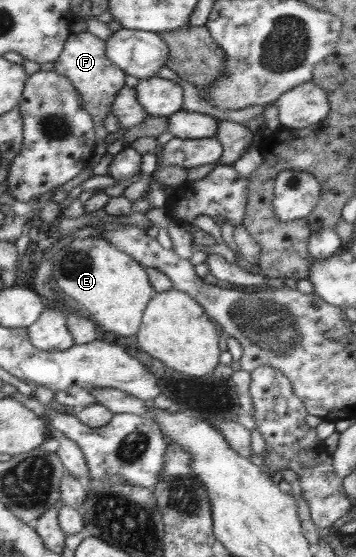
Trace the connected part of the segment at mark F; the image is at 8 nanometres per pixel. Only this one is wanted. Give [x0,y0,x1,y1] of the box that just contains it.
[54,32,126,168]

